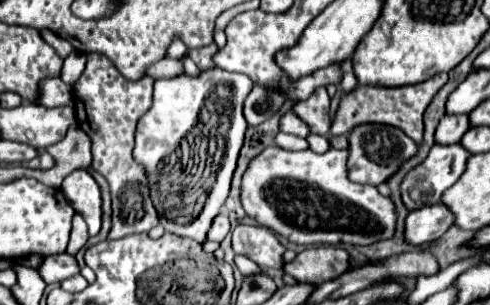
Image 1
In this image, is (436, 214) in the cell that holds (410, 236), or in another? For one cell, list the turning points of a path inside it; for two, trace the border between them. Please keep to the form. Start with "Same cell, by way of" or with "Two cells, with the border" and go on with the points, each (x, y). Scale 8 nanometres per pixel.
Same cell, by way of (425, 229)

